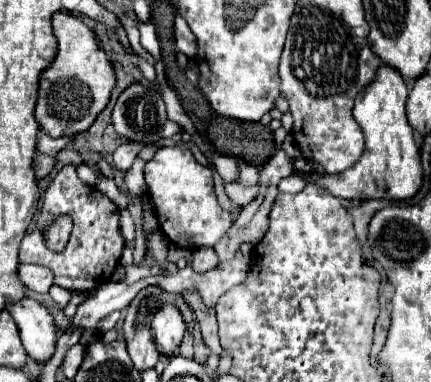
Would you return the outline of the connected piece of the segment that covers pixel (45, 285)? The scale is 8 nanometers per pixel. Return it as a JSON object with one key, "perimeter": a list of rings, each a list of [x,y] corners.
{"perimeter":[[[18,266],[18,278],[26,290],[46,294],[52,286],[52,272],[40,266]]]}

